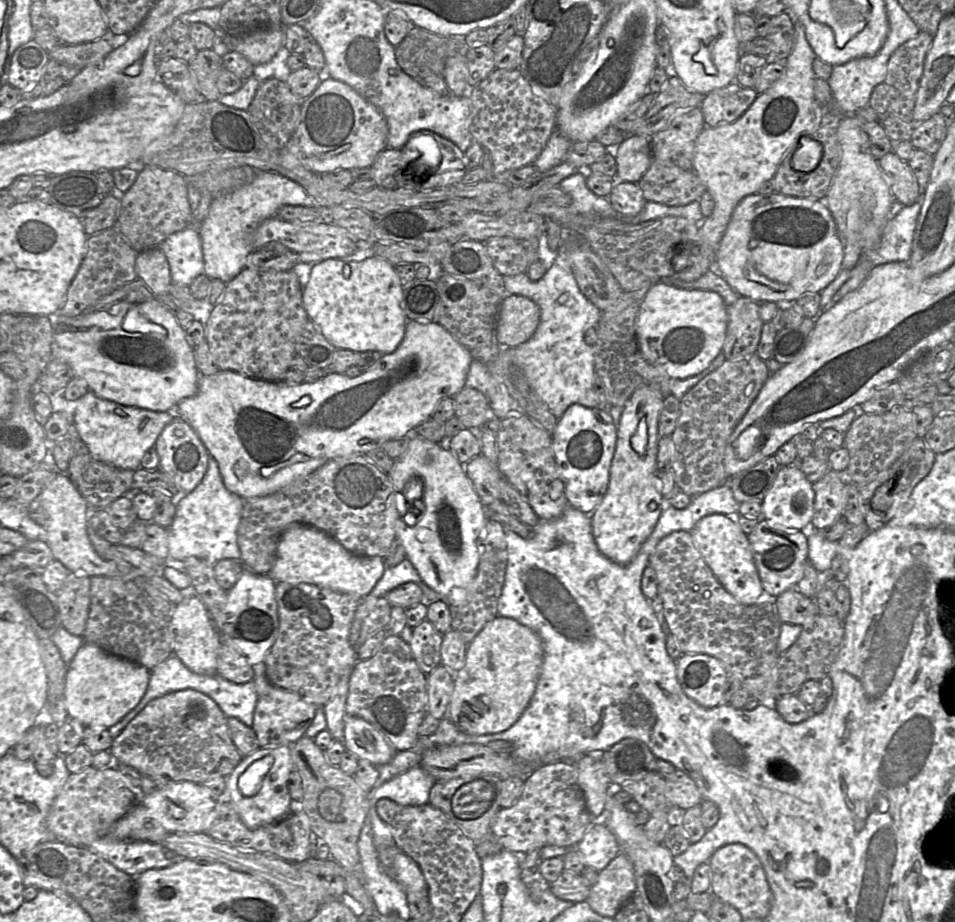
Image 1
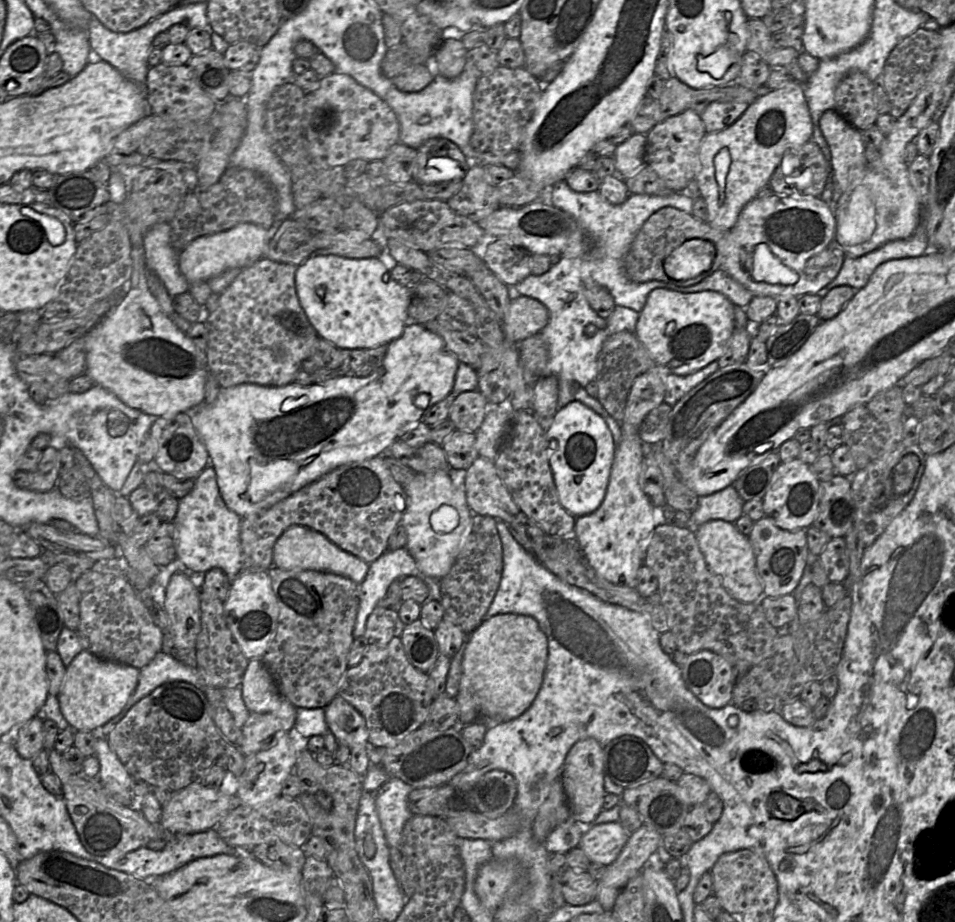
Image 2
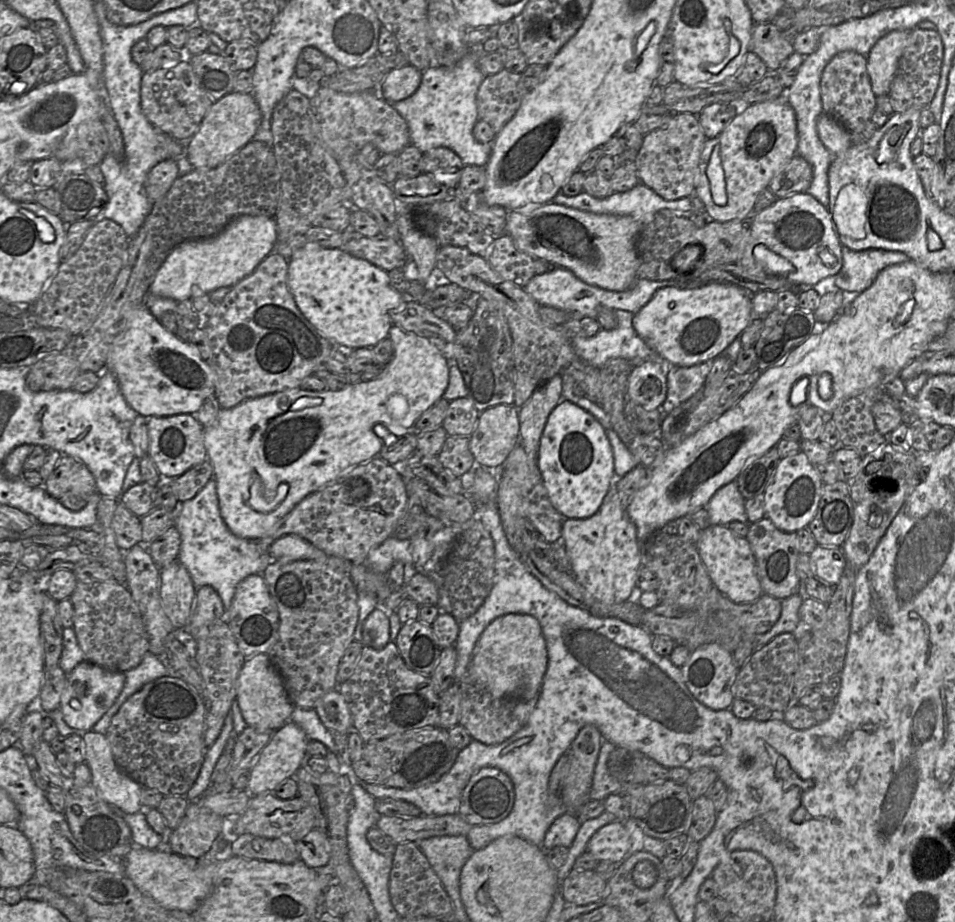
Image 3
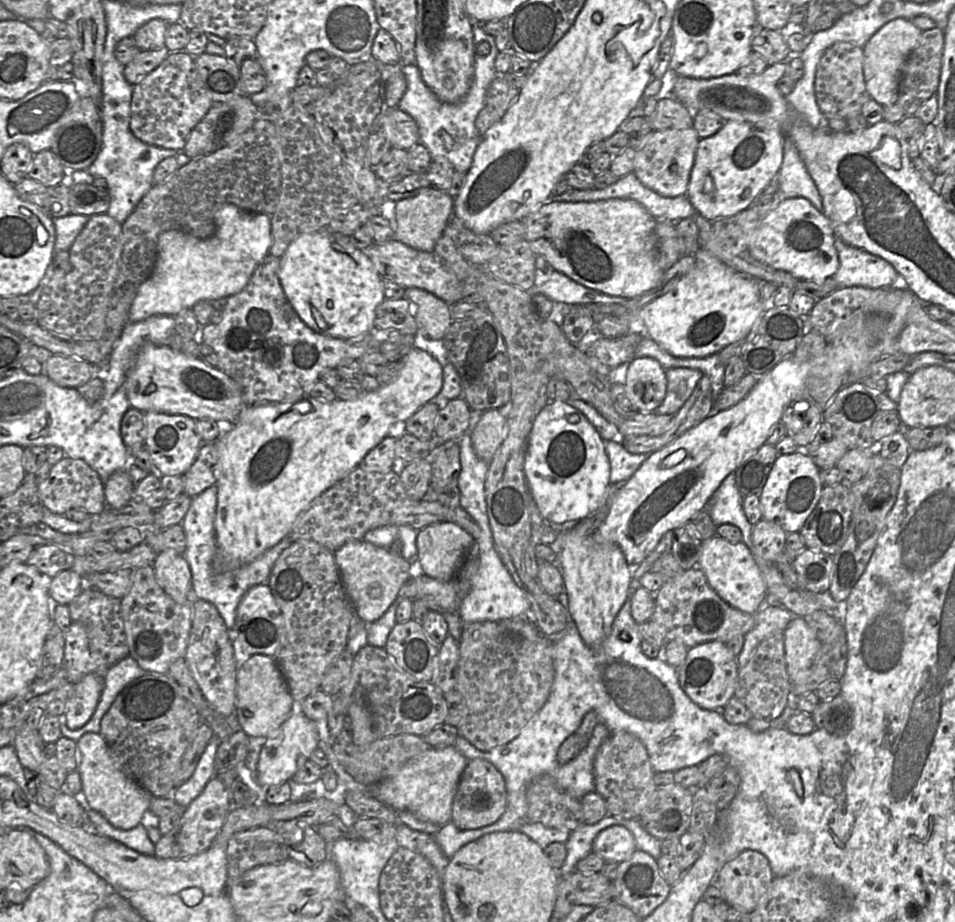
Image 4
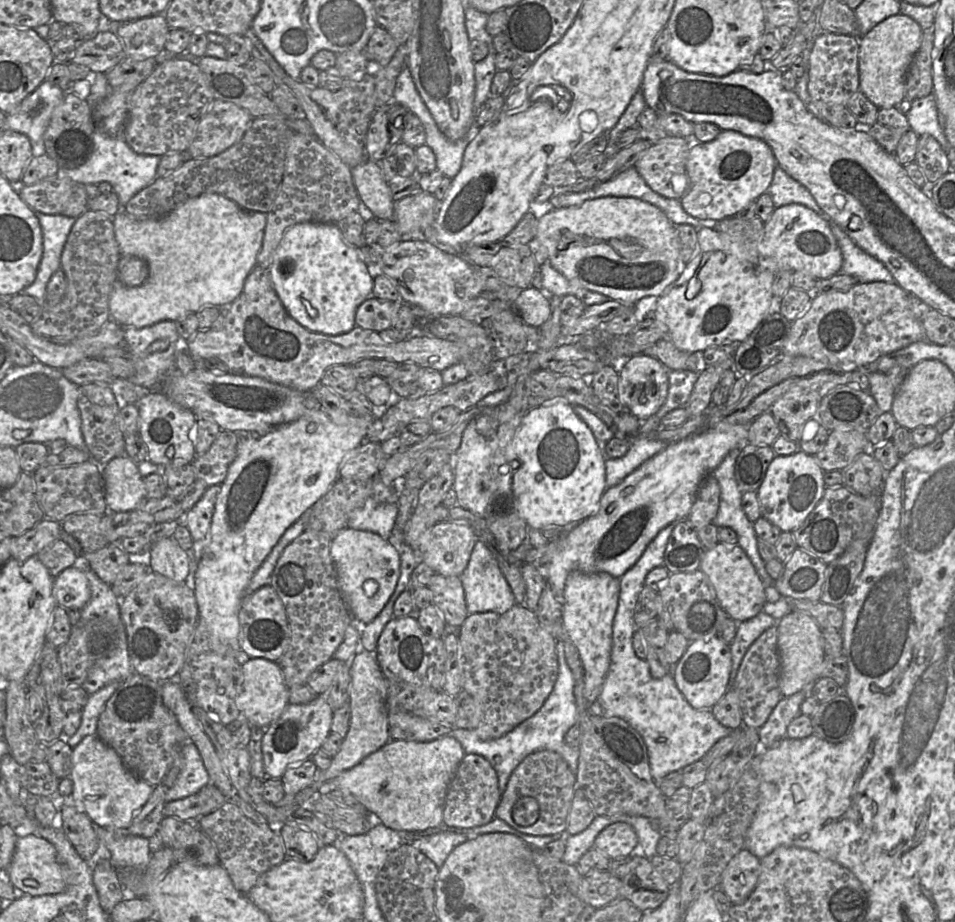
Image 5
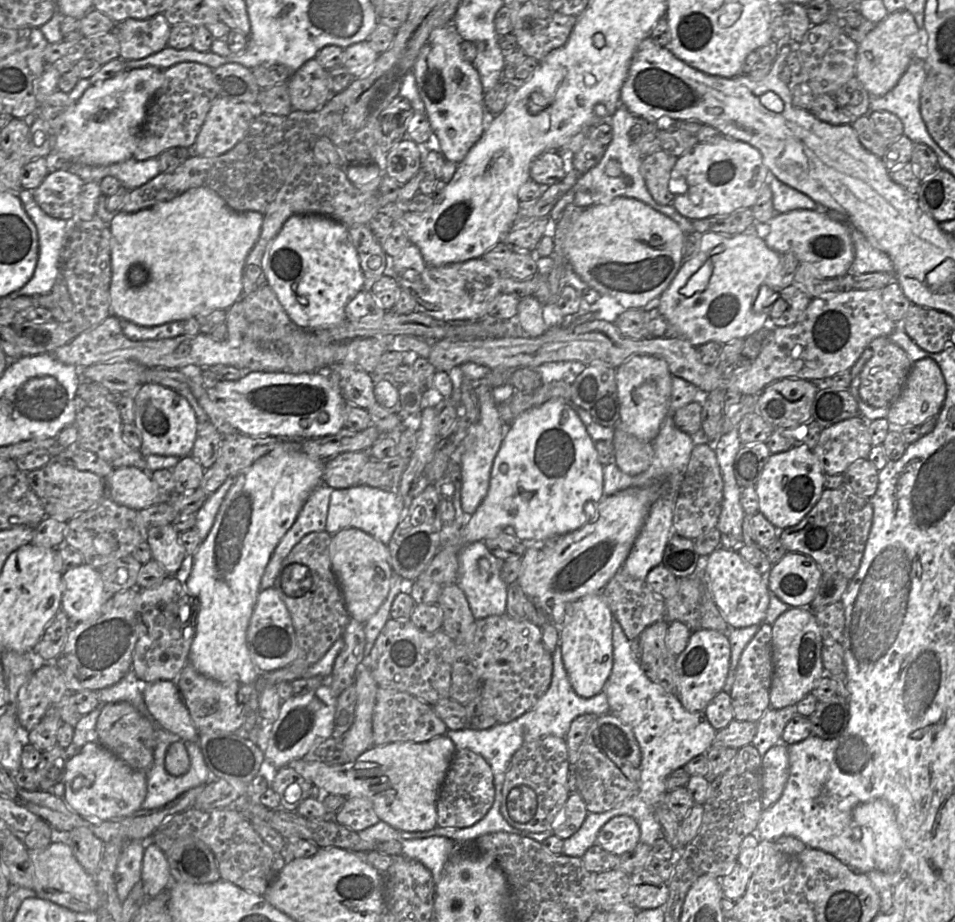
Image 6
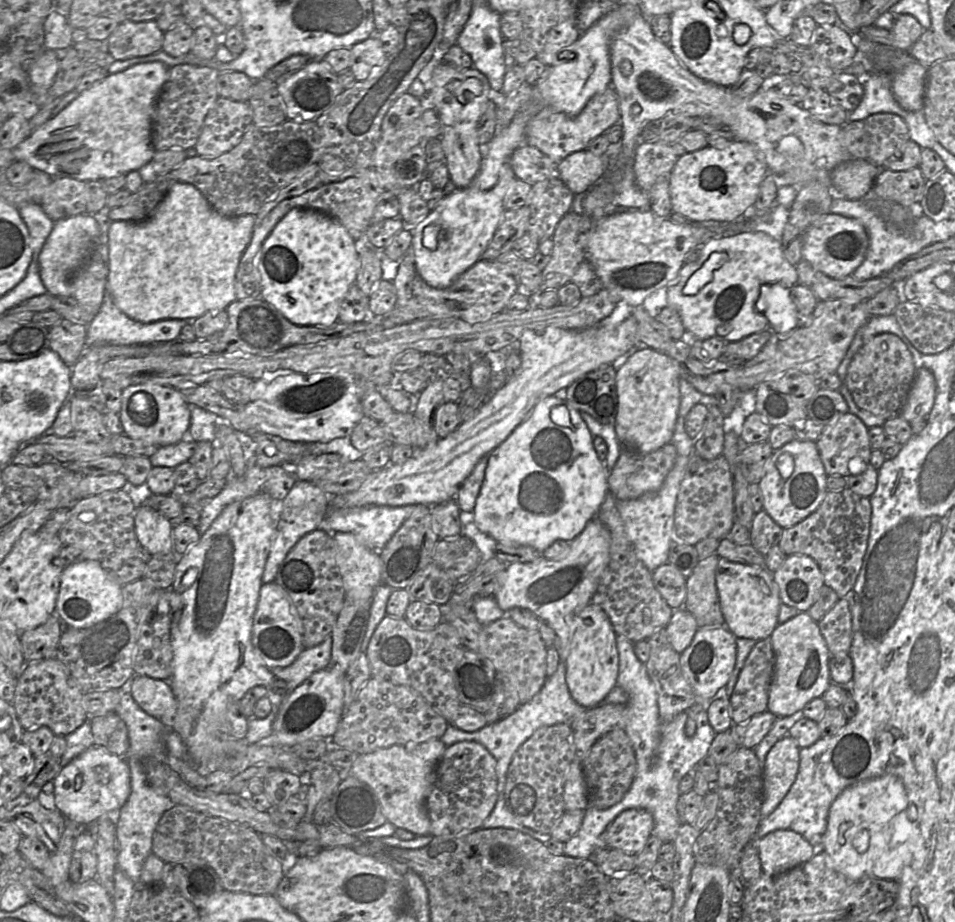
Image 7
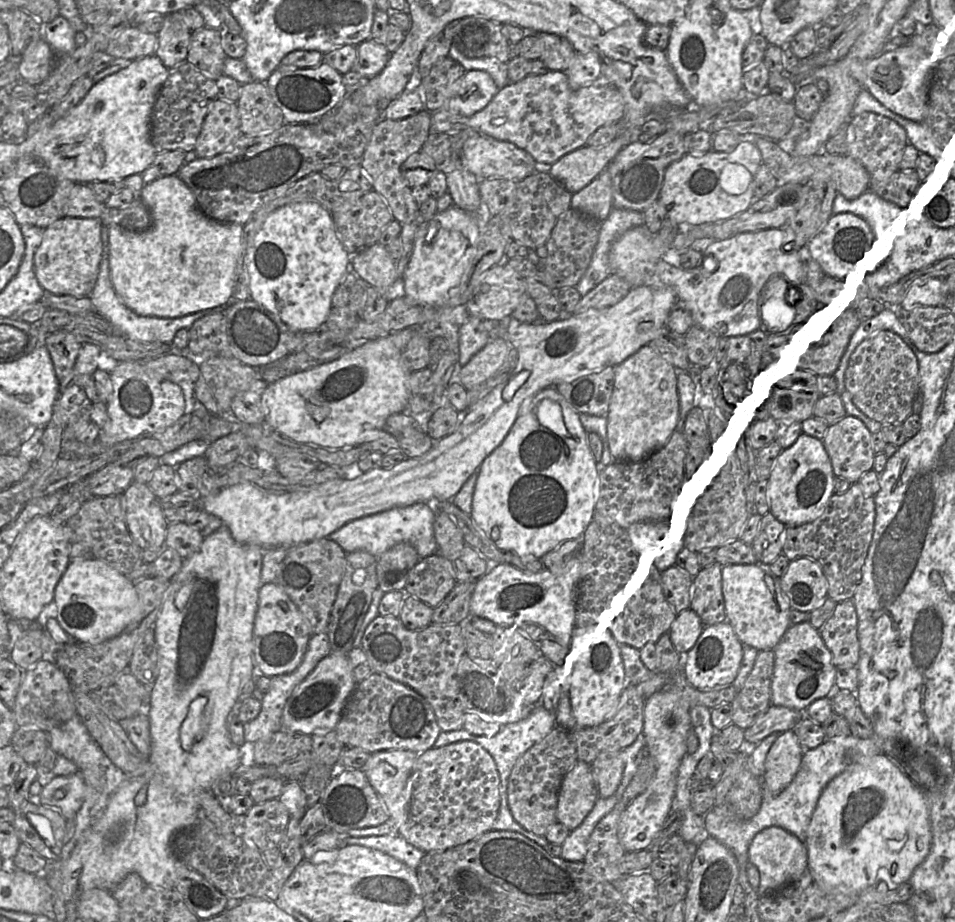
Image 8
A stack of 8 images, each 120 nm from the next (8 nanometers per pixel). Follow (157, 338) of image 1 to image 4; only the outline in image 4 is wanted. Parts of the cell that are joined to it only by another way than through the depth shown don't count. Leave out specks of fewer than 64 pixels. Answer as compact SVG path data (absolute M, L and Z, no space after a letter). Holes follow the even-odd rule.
M152 342L141 347L127 378L126 393L130 406L142 413L185 415L193 420L210 419L235 424L245 408L241 387L225 373L206 365L199 358Z

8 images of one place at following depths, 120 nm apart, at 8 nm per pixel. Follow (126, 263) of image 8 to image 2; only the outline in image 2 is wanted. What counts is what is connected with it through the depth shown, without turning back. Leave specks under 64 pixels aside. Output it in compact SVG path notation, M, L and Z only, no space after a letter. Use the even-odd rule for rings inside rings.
M241 223L226 231L195 239L179 252L179 268L189 283L208 281L231 268L244 269L261 259L270 241L267 229Z

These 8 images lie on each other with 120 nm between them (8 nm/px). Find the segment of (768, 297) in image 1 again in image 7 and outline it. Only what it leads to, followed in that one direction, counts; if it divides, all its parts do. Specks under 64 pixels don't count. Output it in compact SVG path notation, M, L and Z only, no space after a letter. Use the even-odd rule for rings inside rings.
M825 214L814 221L803 236L802 259L815 269L833 279L843 279L852 273L864 261L869 246L869 237L856 220L837 214Z

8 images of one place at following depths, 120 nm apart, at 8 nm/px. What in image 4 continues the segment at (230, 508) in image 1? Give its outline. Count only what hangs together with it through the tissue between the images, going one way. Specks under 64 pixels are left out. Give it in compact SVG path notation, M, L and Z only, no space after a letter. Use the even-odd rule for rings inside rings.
M213 485L192 498L191 505L181 522L186 535L186 549L182 554L187 560L192 575L192 597L212 603L223 618L226 627L234 627L237 607L245 593L253 586L268 583L271 570L280 554L292 541L286 537L252 562L233 570L216 570L217 557L214 520L218 489Z

